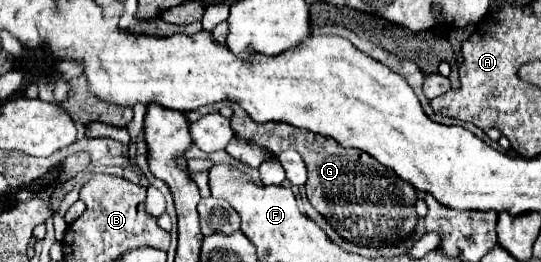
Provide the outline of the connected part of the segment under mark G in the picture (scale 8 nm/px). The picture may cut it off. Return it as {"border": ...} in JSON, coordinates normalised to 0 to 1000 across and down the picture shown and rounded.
{"border":[[[438,397],[423,405],[431,420],[431,504],[453,534],[475,542],[482,565],[505,580],[505,595],[516,595],[523,573],[549,573],[567,634],[567,695],[564,695],[564,733],[567,763],[575,786],[616,863],[616,878],[641,924],[664,931],[664,939],[730,939],[752,916],[767,885],[771,855],[771,809],[767,809],[767,771],[771,771],[771,733],[760,718],[760,702],[749,702],[723,641],[704,634],[689,595],[678,580],[656,573],[656,565],[630,565],[619,534],[608,534],[601,519],[586,519],[582,504],[556,496],[534,473],[505,466],[505,473],[475,473],[460,450],[460,435],[449,412],[438,412]]]}

